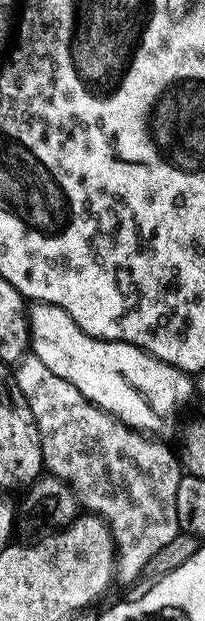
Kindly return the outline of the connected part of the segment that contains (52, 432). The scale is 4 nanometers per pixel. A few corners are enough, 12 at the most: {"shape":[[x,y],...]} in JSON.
{"shape":[[32,351],[43,466],[106,522],[133,586],[180,531],[175,450]]}

